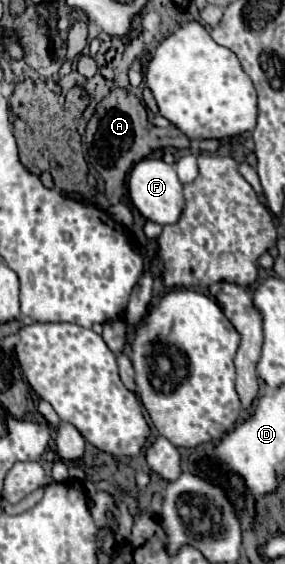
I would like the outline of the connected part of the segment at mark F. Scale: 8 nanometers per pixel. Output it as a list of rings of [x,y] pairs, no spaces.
[[[143,159],[139,161],[131,173],[129,173],[129,197],[133,205],[139,209],[139,213],[159,225],[173,225],[179,221],[179,215],[185,207],[183,197],[183,185],[171,165],[167,165],[163,159]]]

